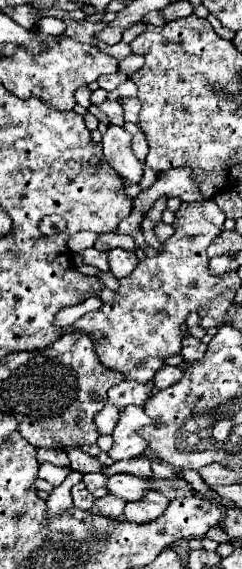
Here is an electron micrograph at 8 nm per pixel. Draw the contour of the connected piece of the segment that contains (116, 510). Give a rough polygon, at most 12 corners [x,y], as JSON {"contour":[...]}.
{"contour":[[106,494],[96,500],[96,510],[122,516],[126,500]]}

